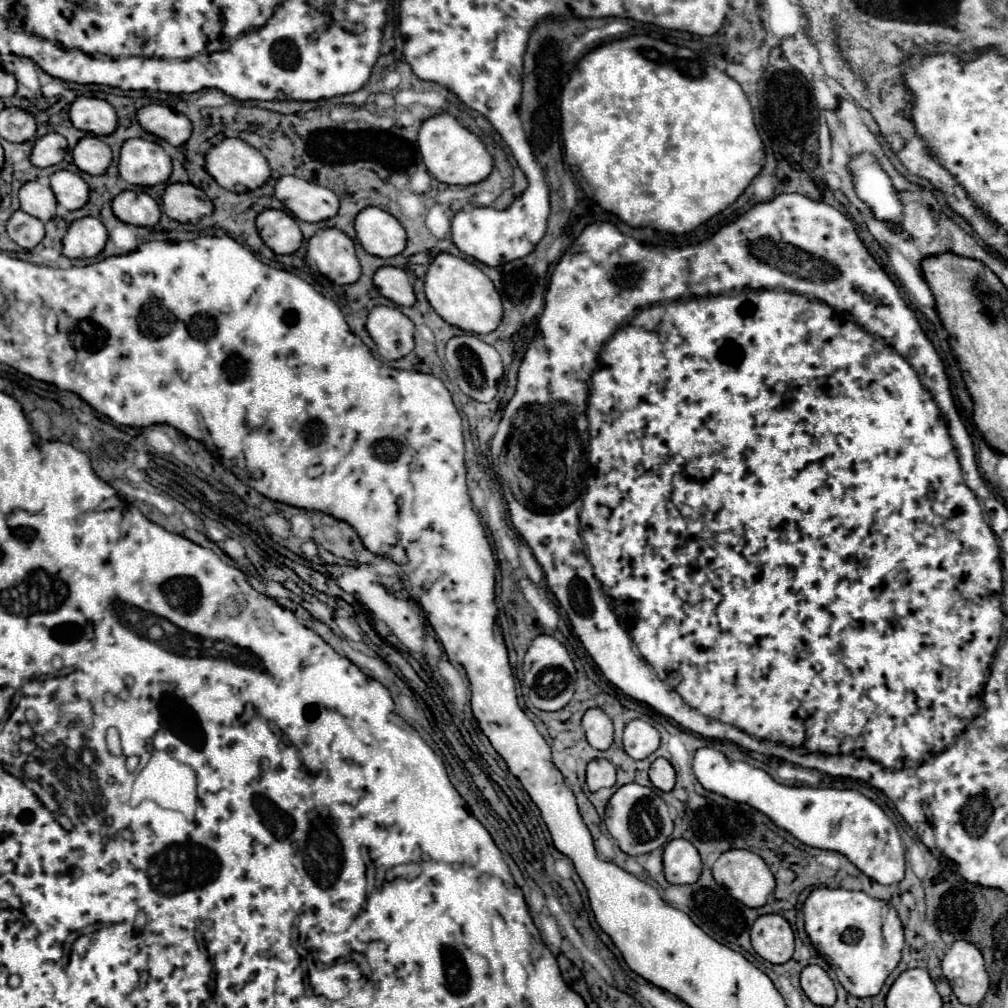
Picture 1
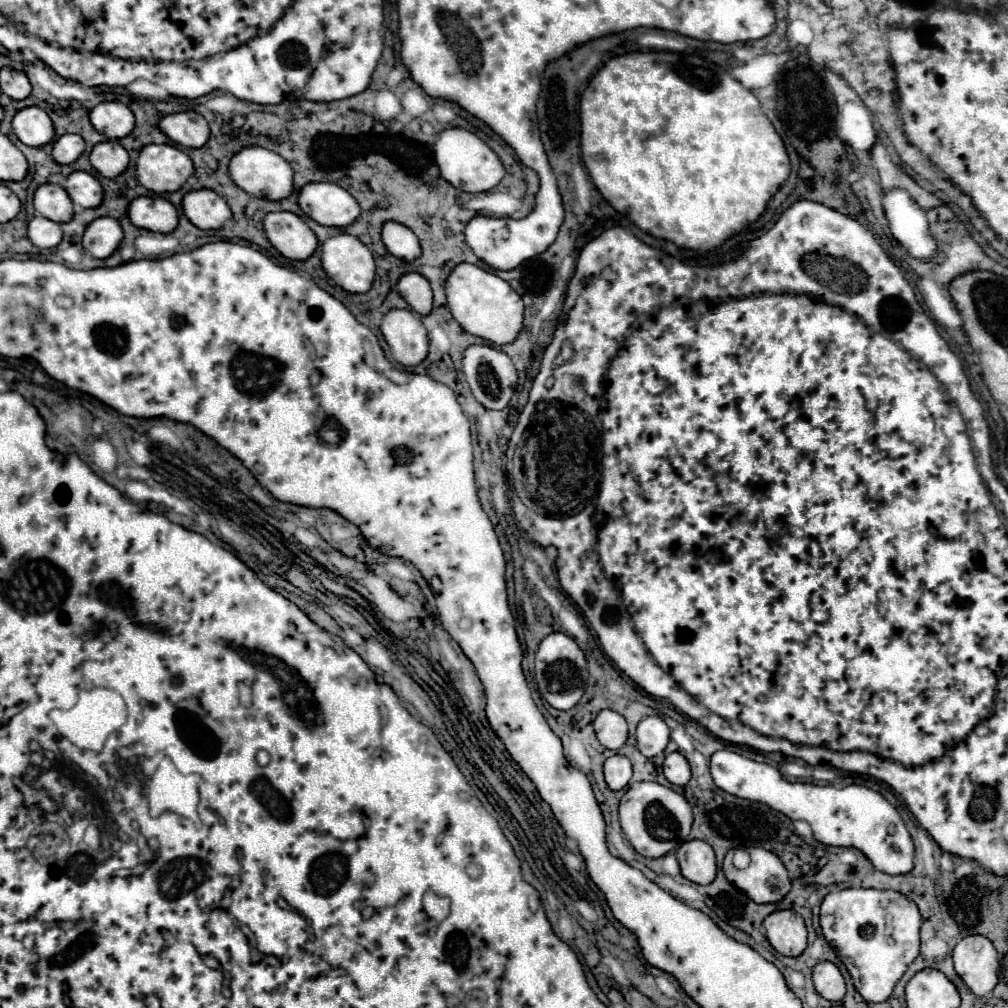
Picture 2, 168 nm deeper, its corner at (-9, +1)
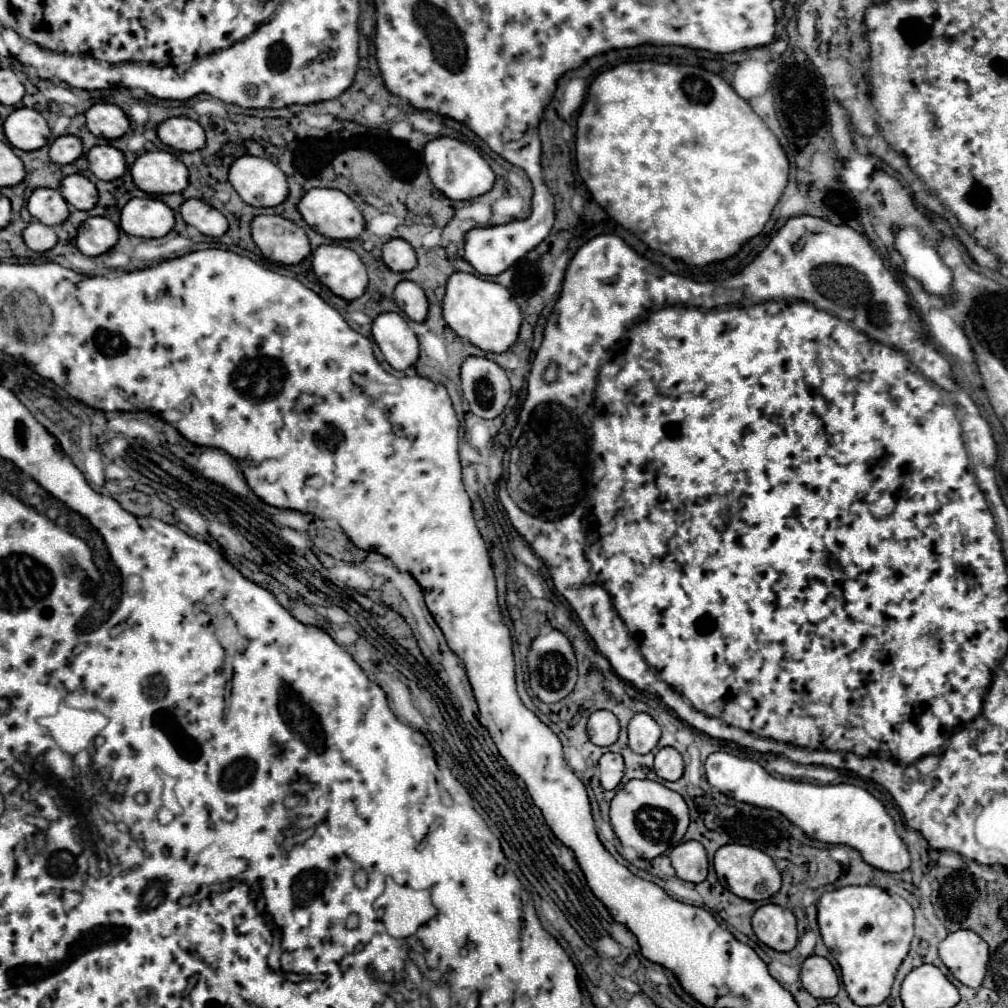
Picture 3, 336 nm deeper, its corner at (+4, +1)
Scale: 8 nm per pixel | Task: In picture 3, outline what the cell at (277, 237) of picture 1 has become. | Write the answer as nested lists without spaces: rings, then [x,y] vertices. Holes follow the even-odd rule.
[[[279,215],[255,217],[251,221],[251,235],[261,253],[275,263],[297,265],[311,253],[307,233]]]

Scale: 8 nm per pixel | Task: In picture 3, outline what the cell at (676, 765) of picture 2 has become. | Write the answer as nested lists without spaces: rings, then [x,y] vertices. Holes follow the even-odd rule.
[[[663,747],[655,755],[655,773],[665,781],[677,781],[683,775],[683,757],[673,747]]]

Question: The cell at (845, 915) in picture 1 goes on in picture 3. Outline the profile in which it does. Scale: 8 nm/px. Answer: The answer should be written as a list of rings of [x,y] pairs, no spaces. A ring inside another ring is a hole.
[[[841,887],[821,895],[817,921],[825,945],[841,967],[841,979],[851,1001],[859,1007],[881,1005],[891,993],[897,969],[913,939],[913,907],[881,887]]]

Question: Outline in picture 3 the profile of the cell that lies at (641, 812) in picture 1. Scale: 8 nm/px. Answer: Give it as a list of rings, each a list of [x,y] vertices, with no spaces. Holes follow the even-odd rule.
[[[631,779],[627,785],[623,785],[617,791],[615,799],[611,801],[611,825],[613,825],[623,847],[633,847],[641,859],[653,859],[653,857],[657,857],[657,855],[661,855],[681,843],[681,839],[689,827],[689,807],[677,791],[667,789],[659,781]]]

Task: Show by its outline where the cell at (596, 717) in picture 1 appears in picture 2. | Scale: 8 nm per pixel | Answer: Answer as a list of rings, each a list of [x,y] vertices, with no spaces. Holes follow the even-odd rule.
[[[604,709],[598,713],[598,717],[594,719],[594,731],[598,741],[612,751],[618,751],[628,737],[628,727],[626,727],[626,719],[610,709]]]

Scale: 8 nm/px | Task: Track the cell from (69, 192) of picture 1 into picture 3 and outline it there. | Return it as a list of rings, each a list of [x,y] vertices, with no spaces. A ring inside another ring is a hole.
[[[67,175],[59,187],[61,195],[75,209],[89,211],[97,203],[97,187],[83,175]]]

